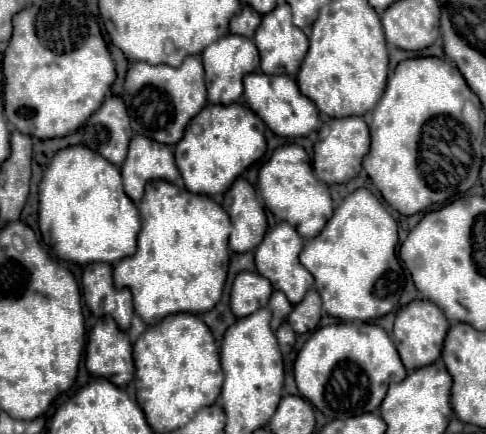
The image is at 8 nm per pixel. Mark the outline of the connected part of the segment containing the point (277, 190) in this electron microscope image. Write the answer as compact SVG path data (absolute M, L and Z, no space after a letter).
M286 144L274 150L272 158L258 172L258 190L266 208L276 218L298 228L302 238L314 238L326 226L334 210L328 186L314 176L310 158L298 144Z

